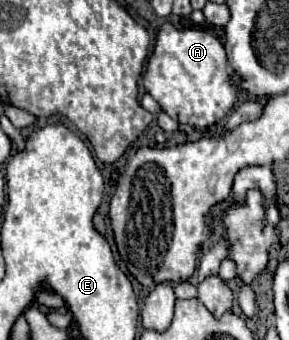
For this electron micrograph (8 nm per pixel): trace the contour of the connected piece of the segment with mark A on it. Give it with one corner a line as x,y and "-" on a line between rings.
164,22
156,34
154,52
148,58
142,84
170,118
198,130
218,124
236,102
236,86
228,76
224,46
216,36
201,27
176,30
170,22

